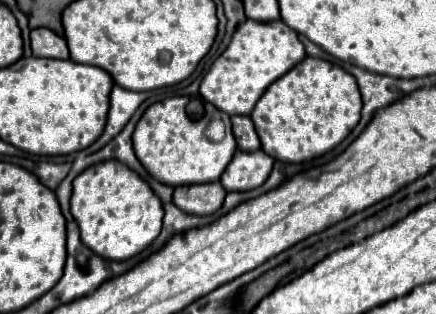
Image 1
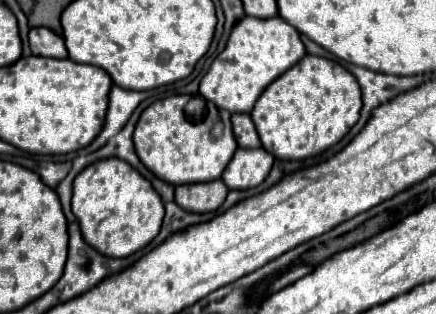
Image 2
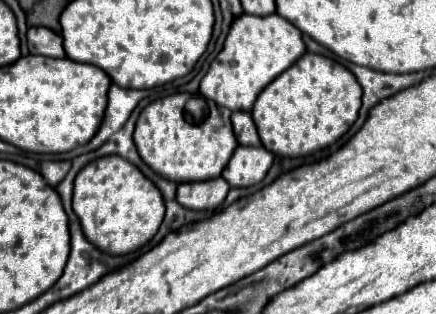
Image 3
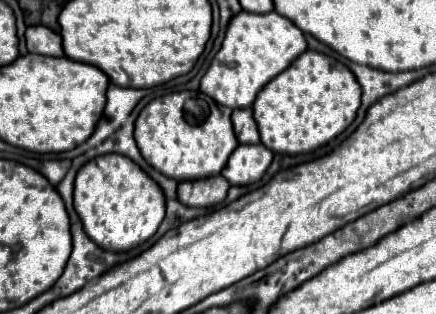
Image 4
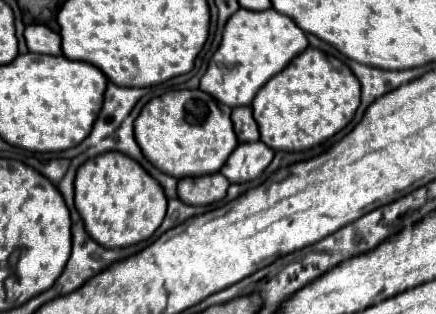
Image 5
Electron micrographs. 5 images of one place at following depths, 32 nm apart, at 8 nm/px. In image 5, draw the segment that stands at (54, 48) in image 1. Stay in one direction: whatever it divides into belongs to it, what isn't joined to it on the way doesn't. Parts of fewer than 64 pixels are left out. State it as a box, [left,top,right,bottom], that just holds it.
[26,24,60,56]

